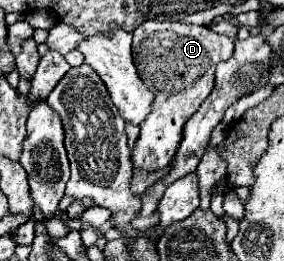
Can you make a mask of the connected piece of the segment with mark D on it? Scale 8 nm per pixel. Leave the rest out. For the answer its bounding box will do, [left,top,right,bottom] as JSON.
[133,20,235,170]

